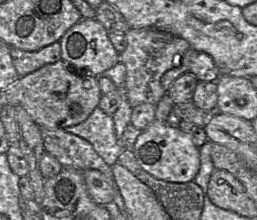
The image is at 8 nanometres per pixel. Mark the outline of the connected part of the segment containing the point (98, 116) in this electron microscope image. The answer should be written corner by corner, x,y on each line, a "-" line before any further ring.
98,105
89,117
80,124
63,128
91,143
104,161
112,166
126,149
115,134
113,117
106,114

